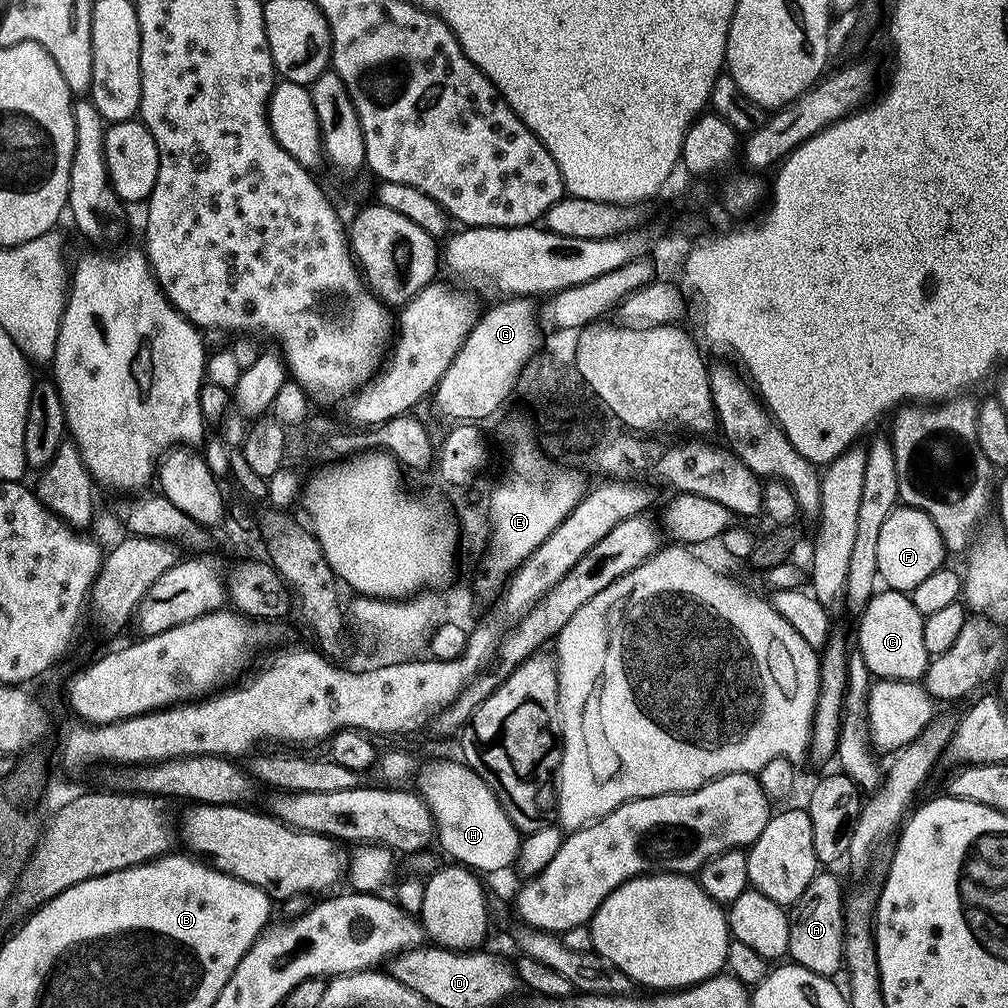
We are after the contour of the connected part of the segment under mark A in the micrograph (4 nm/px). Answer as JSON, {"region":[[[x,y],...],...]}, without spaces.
{"region":[[[820,870],[814,878],[810,878],[810,886],[791,905],[788,912],[790,922],[790,946],[788,956],[791,963],[802,966],[806,970],[814,970],[814,974],[835,977],[836,971],[844,968],[844,901],[846,892],[840,889],[840,880],[835,871]]]}

